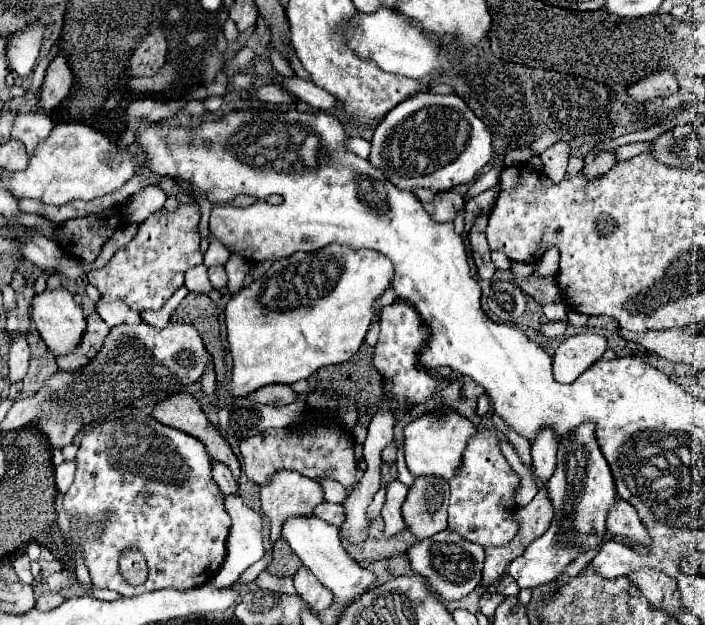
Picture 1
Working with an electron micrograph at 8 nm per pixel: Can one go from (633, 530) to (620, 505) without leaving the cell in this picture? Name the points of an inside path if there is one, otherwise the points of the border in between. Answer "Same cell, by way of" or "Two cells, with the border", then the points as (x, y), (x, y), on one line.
Same cell, by way of (634, 523)

